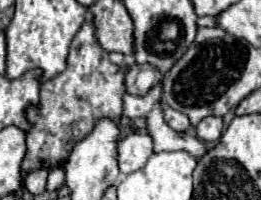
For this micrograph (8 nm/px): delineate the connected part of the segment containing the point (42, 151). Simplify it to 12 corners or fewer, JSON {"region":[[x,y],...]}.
{"region":[[87,17],[67,69],[27,109],[23,173],[63,163],[99,117],[121,119],[123,71]]}

